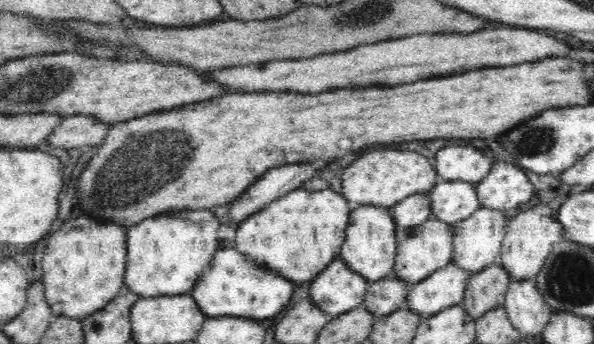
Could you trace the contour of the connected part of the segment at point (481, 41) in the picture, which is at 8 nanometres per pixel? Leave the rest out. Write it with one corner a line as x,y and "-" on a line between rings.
499,25
471,33
457,35
419,34
396,40
377,41
349,51
313,56
303,61
271,61
265,65
245,65
221,71
201,73
203,78
219,81
231,91
299,91
323,93
341,87
371,87
371,85
399,85
419,81
423,77
445,77
451,73
465,73
479,67
503,67
543,57
565,57
569,47
549,34
529,28

